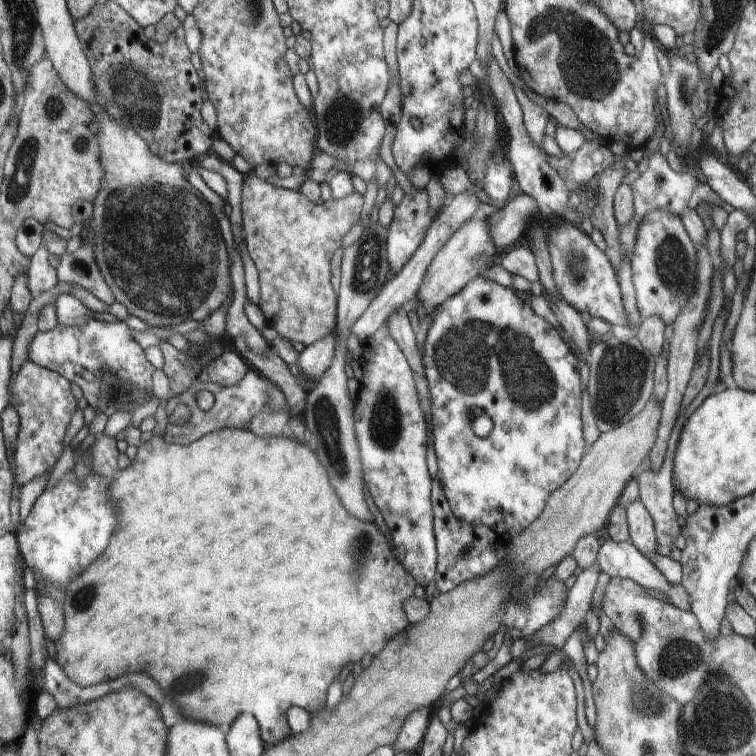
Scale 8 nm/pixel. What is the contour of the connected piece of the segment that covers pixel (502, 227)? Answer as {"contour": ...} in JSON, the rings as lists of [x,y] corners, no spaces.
{"contour":[[[521,192],[507,206],[485,218],[485,224],[489,224],[493,246],[499,250],[499,254],[513,248],[517,238],[525,234],[531,222],[535,222],[537,212],[541,212],[537,200]]]}

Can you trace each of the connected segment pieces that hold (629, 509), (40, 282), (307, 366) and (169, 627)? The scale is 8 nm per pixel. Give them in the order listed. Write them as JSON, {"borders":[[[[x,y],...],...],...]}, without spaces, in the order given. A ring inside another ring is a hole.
{"borders":[[[[633,500],[625,506],[627,526],[629,526],[629,542],[643,554],[647,560],[651,560],[657,554],[657,538],[655,538],[655,526],[641,504],[641,500]]],[[[43,244],[39,248],[39,252],[31,258],[31,266],[29,266],[29,286],[31,286],[31,292],[35,294],[35,298],[43,292],[49,292],[51,288],[55,288],[61,280],[59,280],[59,272],[57,268],[49,262],[49,248],[47,244]]],[[[335,330],[317,338],[299,360],[299,370],[303,376],[311,382],[311,378],[321,378],[325,372],[329,372],[329,366],[333,364],[335,356]]],[[[225,428],[211,432],[193,444],[169,444],[163,436],[155,436],[139,448],[139,454],[131,466],[115,478],[109,494],[113,504],[119,508],[119,520],[123,520],[105,554],[101,554],[89,570],[81,572],[81,576],[69,584],[65,598],[65,636],[57,642],[57,662],[65,668],[71,680],[83,688],[113,682],[127,672],[145,672],[155,678],[167,696],[183,708],[187,720],[231,728],[239,716],[253,714],[261,724],[261,734],[267,746],[275,746],[293,736],[287,718],[291,706],[299,706],[309,714],[327,708],[329,688],[333,686],[333,680],[337,680],[341,666],[345,662],[359,662],[359,654],[371,654],[371,658],[375,658],[391,638],[409,626],[403,604],[409,596],[413,596],[417,582],[393,556],[383,532],[379,532],[375,524],[357,520],[347,514],[343,506],[339,506],[325,466],[321,466],[313,448],[305,442],[301,444],[297,438],[259,438],[247,428]],[[361,550],[365,550],[365,558],[359,564],[357,554]]]]}

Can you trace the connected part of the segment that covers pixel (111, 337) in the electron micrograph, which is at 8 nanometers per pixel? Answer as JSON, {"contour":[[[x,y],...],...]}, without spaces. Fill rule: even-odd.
{"contour":[[[93,318],[81,328],[59,324],[51,332],[39,332],[33,338],[29,344],[29,362],[69,378],[85,392],[87,402],[97,410],[101,408],[101,390],[107,372],[115,374],[125,386],[139,386],[145,390],[153,388],[153,374],[157,368],[147,360],[147,350],[133,336],[135,330],[117,318]]]}

